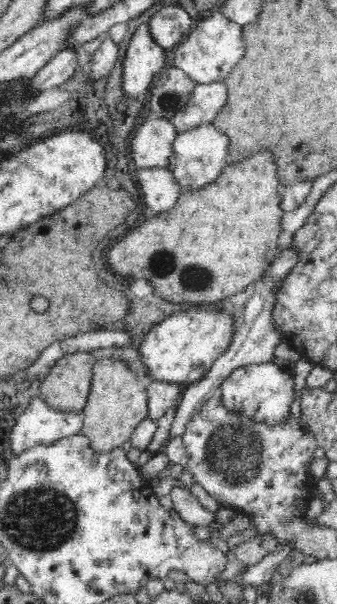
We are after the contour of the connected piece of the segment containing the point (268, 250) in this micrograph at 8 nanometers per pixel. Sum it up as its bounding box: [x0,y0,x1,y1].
[107,152,285,306]

